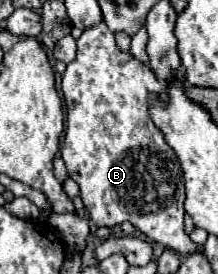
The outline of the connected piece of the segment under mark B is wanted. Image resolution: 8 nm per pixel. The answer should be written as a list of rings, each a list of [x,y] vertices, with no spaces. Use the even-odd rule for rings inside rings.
[[[103,21],[91,29],[85,29],[77,39],[77,57],[67,65],[61,77],[67,113],[61,157],[67,165],[69,177],[73,177],[81,189],[83,205],[95,227],[115,227],[129,221],[151,241],[157,241],[175,253],[193,253],[199,251],[199,247],[185,235],[183,229],[183,169],[163,133],[159,133],[151,117],[147,117],[147,97],[151,97],[155,89],[163,89],[163,83],[155,79],[153,71],[145,63],[117,47],[115,35]]]

